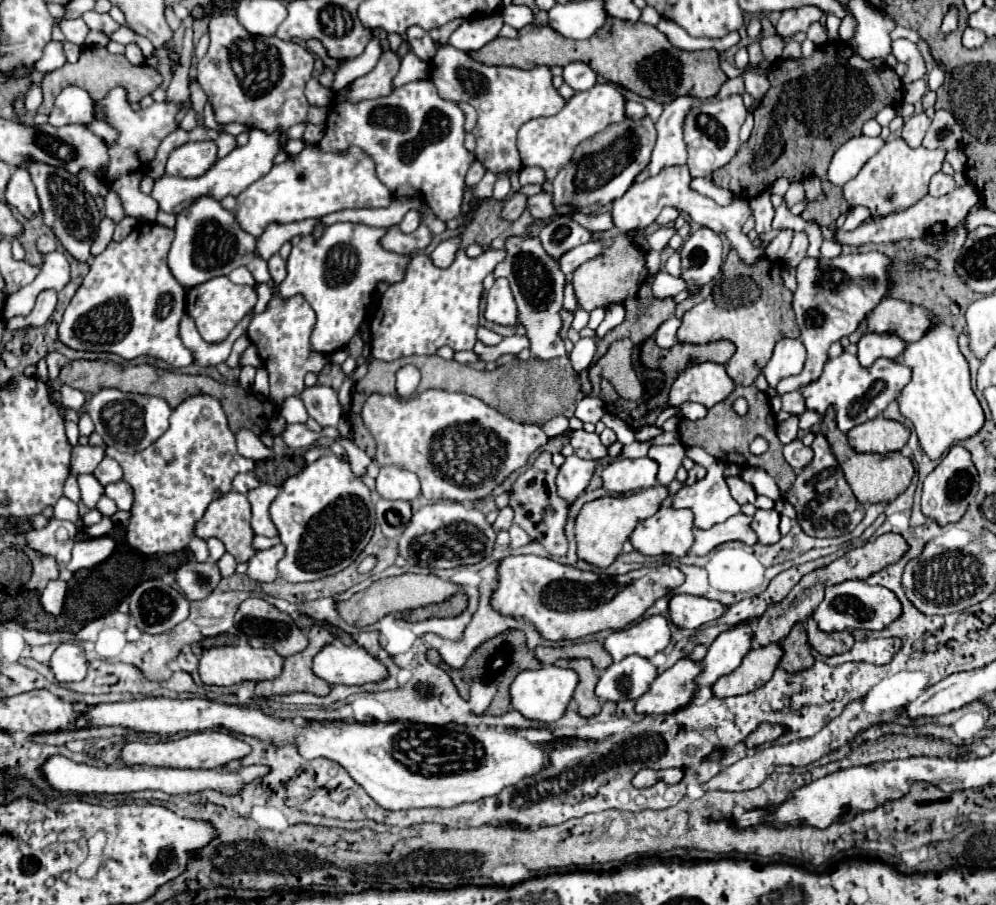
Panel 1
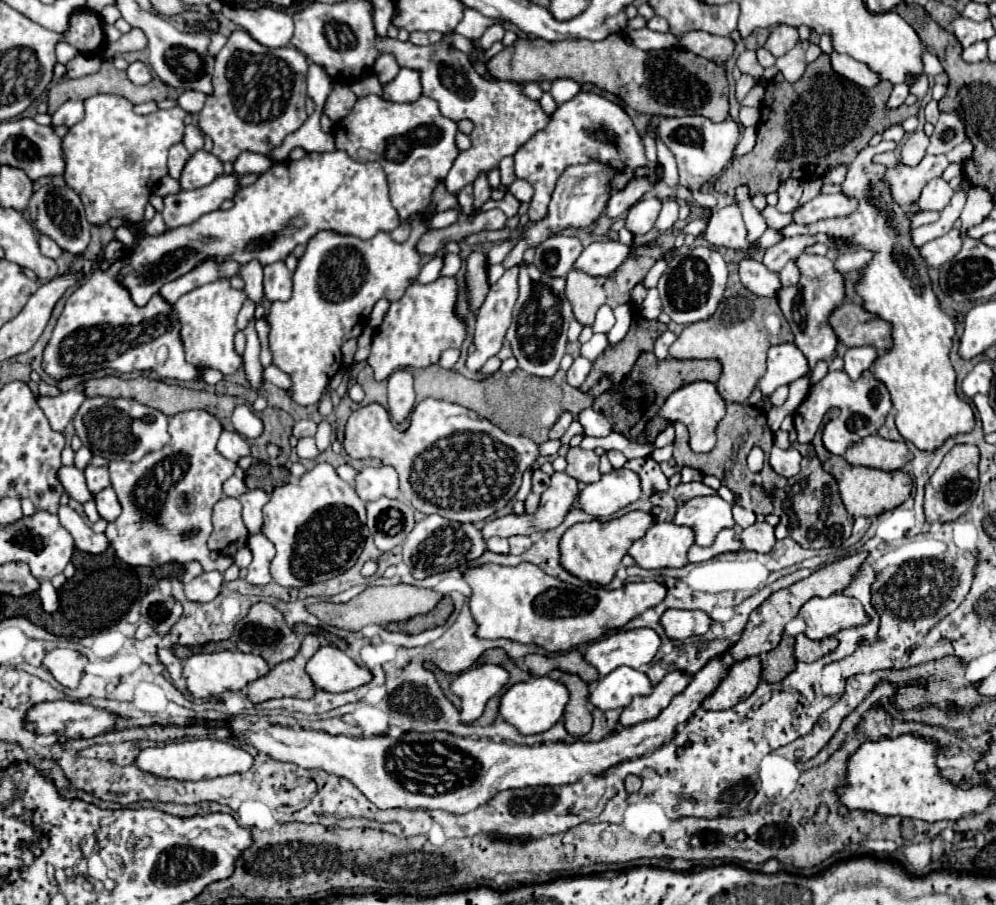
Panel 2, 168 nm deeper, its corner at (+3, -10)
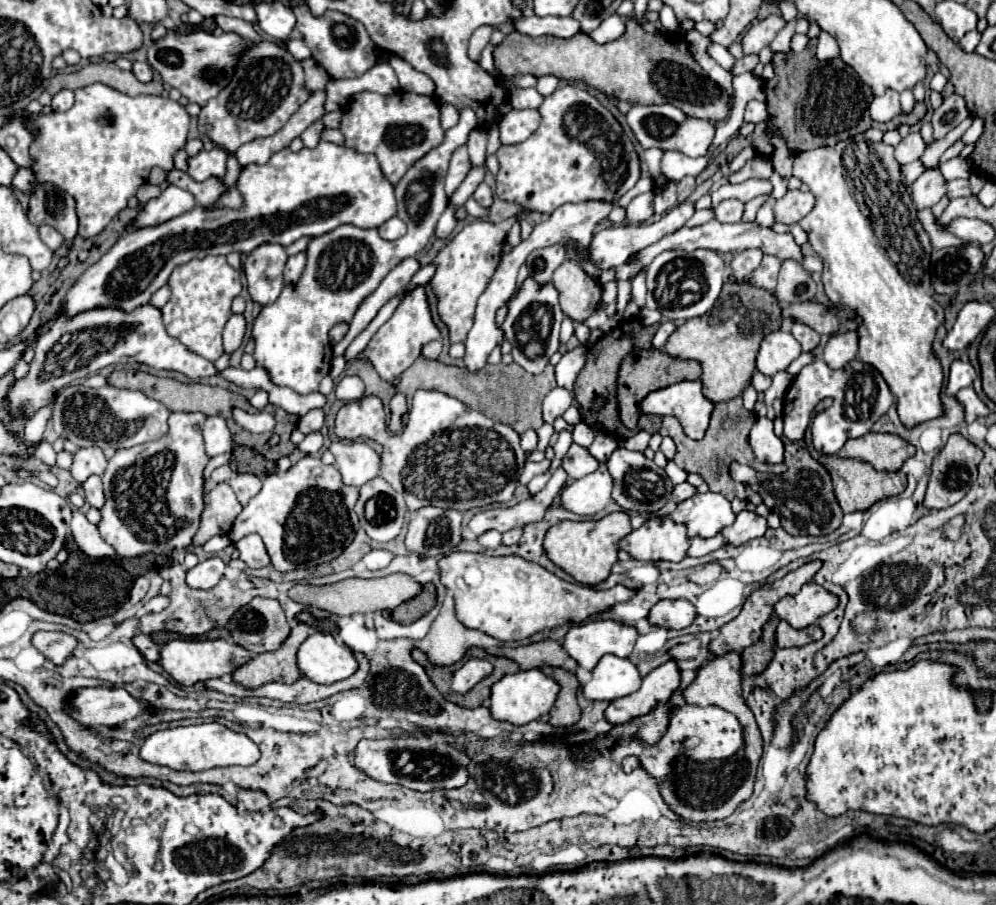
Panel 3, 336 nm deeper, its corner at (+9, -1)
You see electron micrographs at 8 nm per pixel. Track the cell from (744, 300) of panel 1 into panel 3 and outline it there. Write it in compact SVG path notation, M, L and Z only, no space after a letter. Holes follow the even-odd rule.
M727 280L715 308L701 318L687 320L667 340L665 352L673 358L687 358L701 364L703 396L717 402L727 402L739 396L751 382L755 372L755 356L765 334L781 326L781 308L777 298L761 288L749 284L733 284Z

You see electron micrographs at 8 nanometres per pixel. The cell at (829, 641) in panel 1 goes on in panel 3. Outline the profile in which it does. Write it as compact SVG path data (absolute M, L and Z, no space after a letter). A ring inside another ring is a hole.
M781 620L779 626L777 626L775 640L777 640L777 648L787 648L787 646L805 646L809 642L819 640L821 636L823 636L823 632L821 632L821 628L817 624L795 630L785 620Z

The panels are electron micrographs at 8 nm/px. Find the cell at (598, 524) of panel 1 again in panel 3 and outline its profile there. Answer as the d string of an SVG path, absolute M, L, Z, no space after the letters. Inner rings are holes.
M613 512L601 520L585 520L585 522L561 522L549 528L545 534L543 548L553 564L563 568L581 584L601 584L611 574L611 566L617 562L617 542L631 532L631 518L625 512Z

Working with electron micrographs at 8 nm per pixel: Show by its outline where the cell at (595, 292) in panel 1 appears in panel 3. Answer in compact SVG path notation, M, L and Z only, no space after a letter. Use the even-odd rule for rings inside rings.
M565 260L555 270L551 284L559 292L563 314L573 322L587 320L601 304L601 286L573 260Z

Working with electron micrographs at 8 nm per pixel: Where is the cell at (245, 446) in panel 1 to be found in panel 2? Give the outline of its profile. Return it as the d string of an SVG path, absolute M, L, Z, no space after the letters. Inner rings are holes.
M223 431L219 437L219 443L217 443L217 449L223 457L227 457L231 461L239 461L241 457L251 455L247 441L237 431Z

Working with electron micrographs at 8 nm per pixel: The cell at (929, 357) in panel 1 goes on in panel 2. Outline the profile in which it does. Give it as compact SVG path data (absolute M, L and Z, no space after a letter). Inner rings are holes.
M881 141L877 147L867 147L849 163L847 179L843 181L843 193L859 197L859 209L851 217L837 217L817 221L813 225L790 223L781 229L783 237L827 233L831 237L849 237L853 249L875 251L873 261L865 267L863 279L857 285L859 295L865 301L865 309L877 313L881 319L893 325L893 349L883 353L875 361L875 377L885 383L891 393L895 409L895 425L905 441L911 441L917 449L935 453L943 443L961 433L969 433L975 425L973 409L955 391L957 373L951 365L951 341L955 337L955 325L947 313L939 307L927 275L927 263L919 255L917 247L909 241L909 219L903 209L887 197L887 189L879 181L883 165L873 165L871 157L881 151L893 151L895 141Z

